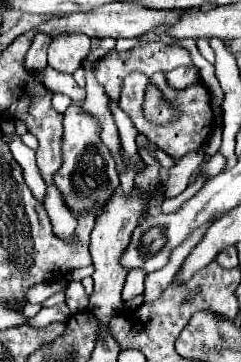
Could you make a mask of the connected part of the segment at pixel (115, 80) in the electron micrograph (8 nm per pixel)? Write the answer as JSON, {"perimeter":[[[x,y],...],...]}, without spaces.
{"perimeter":[[[149,42],[149,44],[141,44],[129,52],[109,52],[95,69],[95,76],[98,82],[101,82],[105,88],[107,88],[107,94],[111,96],[113,102],[119,102],[119,92],[121,92],[121,84],[125,80],[127,74],[131,72],[141,72],[145,76],[151,76],[155,72],[169,72],[173,68],[179,68],[179,66],[193,66],[191,62],[191,56],[185,48],[181,46],[167,46],[167,44],[159,44],[159,42]]]}

